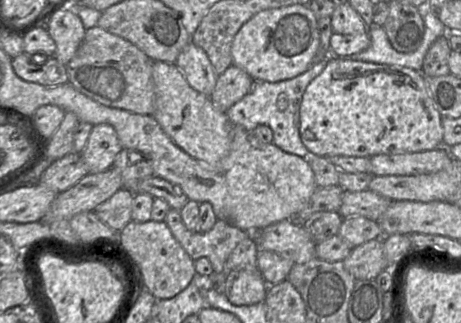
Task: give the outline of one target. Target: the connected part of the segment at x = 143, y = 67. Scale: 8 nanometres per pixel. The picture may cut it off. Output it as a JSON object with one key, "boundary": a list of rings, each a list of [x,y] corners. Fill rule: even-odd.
{"boundary":[[[95,26],[86,30],[74,57],[66,65],[68,83],[92,100],[132,113],[152,115],[155,86],[153,61],[131,42]]]}

